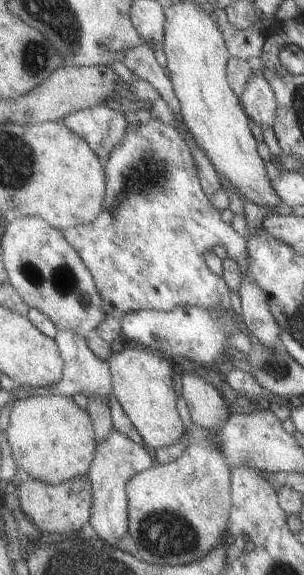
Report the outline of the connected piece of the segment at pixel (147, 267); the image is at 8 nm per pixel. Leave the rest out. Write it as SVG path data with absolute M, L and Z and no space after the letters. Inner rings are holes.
M153 118L147 123L128 123L122 141L110 151L105 175L104 207L98 217L91 223L62 230L62 233L90 271L106 316L120 320L122 315L134 311L172 311L184 306L222 309L233 315L235 312L230 301L230 290L221 276L208 269L204 259L215 245L222 245L228 253L227 259L238 263L242 273L239 317L245 329L266 347L276 347L276 343L280 342L280 327L268 309L266 293L258 285L252 285L252 281L246 277L246 238L234 231L231 223L222 221L221 212L204 193L198 178L196 159L180 131Z

